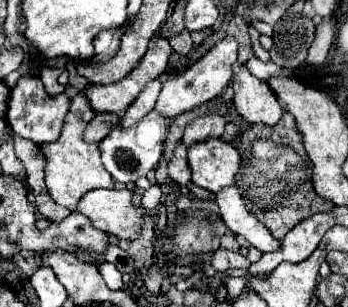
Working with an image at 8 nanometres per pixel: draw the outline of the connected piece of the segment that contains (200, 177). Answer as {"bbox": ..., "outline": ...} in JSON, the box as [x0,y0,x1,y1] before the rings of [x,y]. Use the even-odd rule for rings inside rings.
{"bbox":[188,138,240,192],"outline":[[[212,138],[188,146],[188,166],[196,186],[218,192],[234,184],[234,176],[240,168],[240,154],[232,144]]]}

